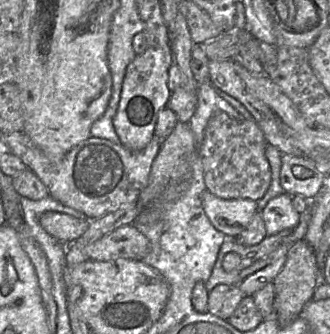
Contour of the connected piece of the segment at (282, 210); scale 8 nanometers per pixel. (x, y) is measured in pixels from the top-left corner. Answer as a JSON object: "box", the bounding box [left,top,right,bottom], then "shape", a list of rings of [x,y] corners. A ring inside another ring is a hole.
{"box":[261,193,300,235],"shape":[[[282,193],[266,204],[261,211],[267,235],[274,235],[283,230],[295,228],[300,219],[300,214],[294,209],[291,196]]]}

